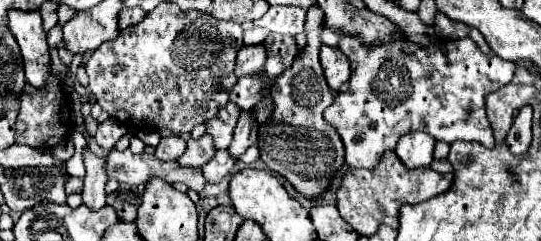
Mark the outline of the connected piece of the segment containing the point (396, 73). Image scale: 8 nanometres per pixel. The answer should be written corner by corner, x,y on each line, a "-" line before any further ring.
344,38
340,44
342,52
348,56
352,66
350,88
346,92
336,94
334,102
324,110
324,118
332,124
346,148
346,164
350,168
372,168
380,162
382,154
394,150
398,140
412,132
422,130
430,134
434,140
442,140
452,144
456,140
478,142
486,148
492,148
494,136
490,122
486,118
486,96
506,86
516,70
516,64
496,58
496,54
482,54
480,48
472,40
454,40
454,42
434,42
424,46
412,44
410,40
396,40
378,46
364,46
354,38

